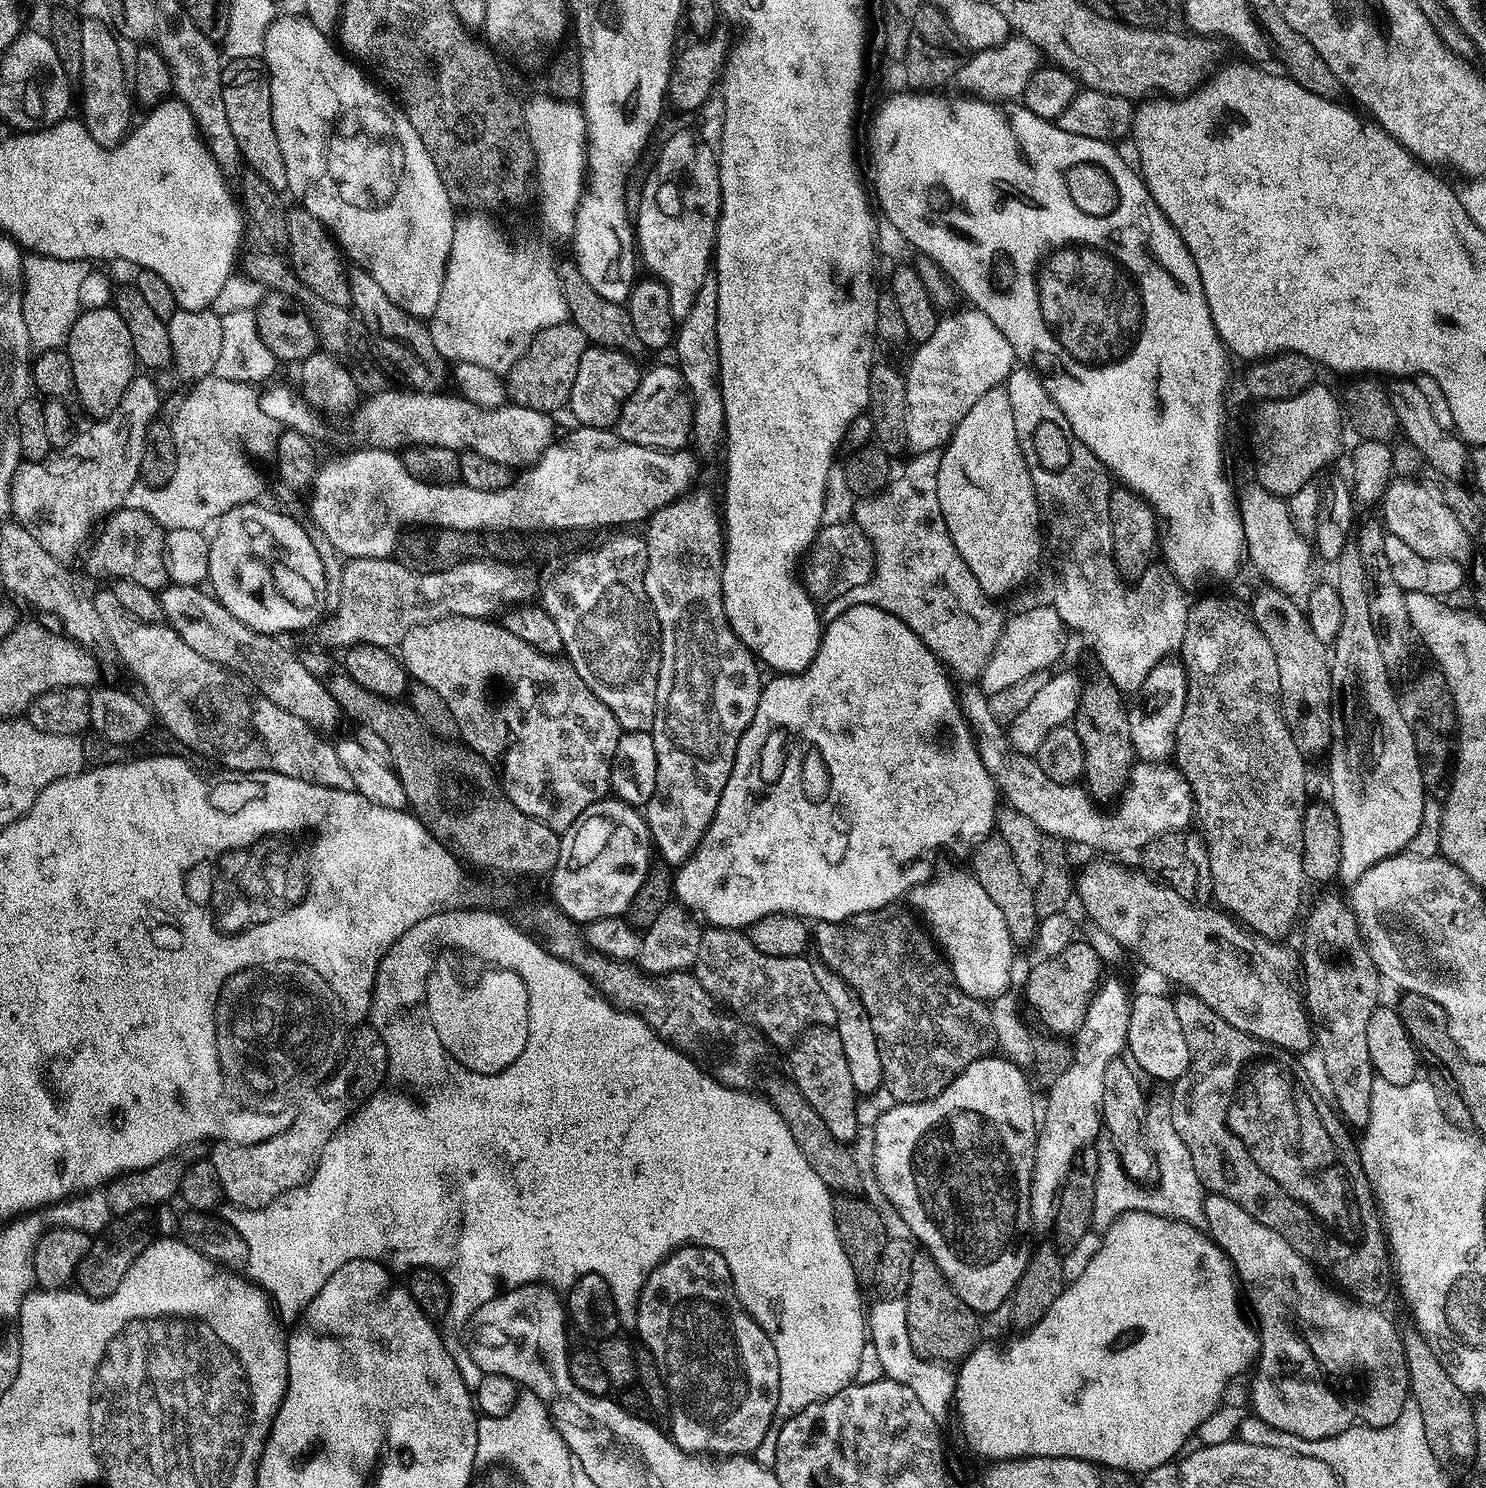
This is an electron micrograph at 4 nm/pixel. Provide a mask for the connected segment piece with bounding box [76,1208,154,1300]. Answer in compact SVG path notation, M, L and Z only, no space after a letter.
M134 1208L125 1211L125 1216L117 1215L111 1224L104 1227L103 1232L93 1239L86 1258L82 1258L80 1269L76 1272L79 1291L93 1296L96 1300L106 1298L118 1290L118 1282L126 1278L126 1270L134 1266L138 1254L146 1250L146 1246L152 1243L152 1215L147 1208Z

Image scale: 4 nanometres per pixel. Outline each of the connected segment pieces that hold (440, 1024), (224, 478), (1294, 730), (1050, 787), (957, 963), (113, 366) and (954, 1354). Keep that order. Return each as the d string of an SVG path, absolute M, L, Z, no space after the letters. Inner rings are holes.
M452 950L437 957L428 975L425 1011L443 1048L474 1073L489 1076L508 1068L522 1054L529 1038L529 994L520 973L489 966L467 953Z
M213 374L204 377L203 380L195 381L195 384L191 388L193 389L189 392L188 397L177 406L176 417L174 417L173 420L170 420L172 433L176 435L176 449L178 450L178 466L174 470L174 478L170 482L166 482L164 488L145 487L143 489L144 492L140 492L141 489L139 487L134 487L130 490L130 494L126 501L127 507L142 509L143 512L150 514L156 519L166 530L174 528L177 528L178 530L194 530L195 528L204 530L207 529L207 524L209 524L209 526L215 525L220 517L227 514L230 510L234 510L243 504L251 504L259 501L261 497L263 497L260 495L264 492L264 476L254 465L252 465L252 460L248 457L248 452L252 456L271 457L276 451L276 443L278 442L282 431L281 425L278 424L275 418L264 409L261 393L257 391L251 383L243 384L242 382L232 382L230 378L218 378Z
M1268 586L1250 603L1252 617L1258 622L1262 634L1270 638L1274 646L1274 658L1278 662L1280 679L1280 713L1294 738L1294 746L1306 758L1320 756L1332 746L1334 727L1334 689L1332 687L1332 665L1329 645L1314 638L1314 630L1308 625L1303 607L1293 597Z
M964 682L958 688L960 710L976 741L976 749L982 758L982 766L990 774L1009 805L1018 809L1034 826L1038 826L1045 837L1055 838L1061 842L1073 840L1076 844L1085 844L1088 848L1105 848L1105 853L1116 854L1116 844L1124 844L1124 840L1116 840L1116 836L1108 836L1108 820L1100 820L1096 816L1097 801L1090 795L1087 787L1079 783L1059 784L1050 779L1036 764L1031 756L1024 756L1010 750L1005 725L1000 724L990 714L988 696L980 688L979 683Z
M964 872L937 875L912 889L906 900L922 917L933 941L952 965L952 973L961 990L975 1000L991 1002L1013 987L1014 945L998 906L990 902L990 894L982 890L975 876Z
M112 306L89 312L81 311L68 335L66 351L74 370L75 399L80 399L81 406L92 418L103 418L111 414L138 375L130 330L126 330L122 314L118 314Z
M922 1254L914 1262L910 1286L903 1297L910 1346L924 1360L962 1362L981 1343L980 1316L950 1286L931 1256Z

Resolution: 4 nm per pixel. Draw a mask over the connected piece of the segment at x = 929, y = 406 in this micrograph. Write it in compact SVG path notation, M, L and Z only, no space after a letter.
M967 310L961 316L952 316L947 319L941 318L934 334L926 338L915 349L912 361L908 364L906 382L906 426L908 427L908 448L913 453L934 452L943 449L944 445L952 438L952 431L966 418L966 410L986 394L986 390L1001 387L1007 381L1008 375L1014 371L1017 363L1016 351L1006 342L1006 338L1000 335L998 326L986 318L984 312Z

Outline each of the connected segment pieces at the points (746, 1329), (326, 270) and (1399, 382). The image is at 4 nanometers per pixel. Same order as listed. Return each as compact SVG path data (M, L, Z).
M685 1246L670 1253L648 1275L648 1280L644 1284L640 1301L636 1307L636 1327L634 1332L635 1335L640 1335L639 1343L650 1350L650 1354L664 1379L667 1395L669 1397L673 1396L670 1435L677 1446L689 1454L755 1453L765 1434L773 1431L774 1424L772 1425L772 1420L777 1419L776 1407L778 1406L778 1390L780 1389L780 1367L778 1366L778 1354L774 1350L774 1342L770 1342L766 1330L762 1330L762 1326L758 1326L758 1322L754 1322L751 1314L744 1309L738 1294L734 1290L730 1266L726 1266L726 1258L722 1258L722 1254L718 1254L712 1248L701 1248L699 1246Z
M292 206L288 209L286 226L289 228L290 242L287 251L290 255L290 263L293 272L296 273L306 287L314 290L326 302L334 302L334 306L348 308L350 301L348 299L348 273L345 257L342 255L342 249L335 240L332 239L332 233L325 228L314 214L310 214L305 208Z
M1392 378L1386 384L1388 401L1394 406L1394 414L1398 414L1400 432L1403 439L1414 445L1424 455L1424 463L1428 468L1441 472L1439 475L1446 480L1460 480L1463 472L1470 468L1470 448L1453 429L1443 428L1430 411L1422 390L1418 390L1415 379Z

